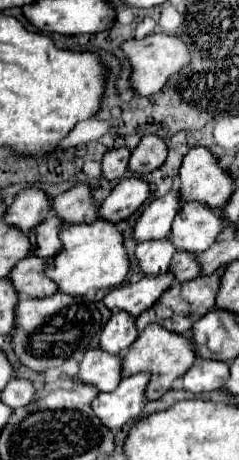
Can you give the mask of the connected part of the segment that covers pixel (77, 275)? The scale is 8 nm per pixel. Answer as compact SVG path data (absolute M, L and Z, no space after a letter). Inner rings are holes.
M97 219L89 225L63 225L59 231L61 251L47 265L45 275L57 285L59 293L67 295L87 295L87 291L113 289L125 281L129 271L127 251L123 247L123 235L115 223Z

